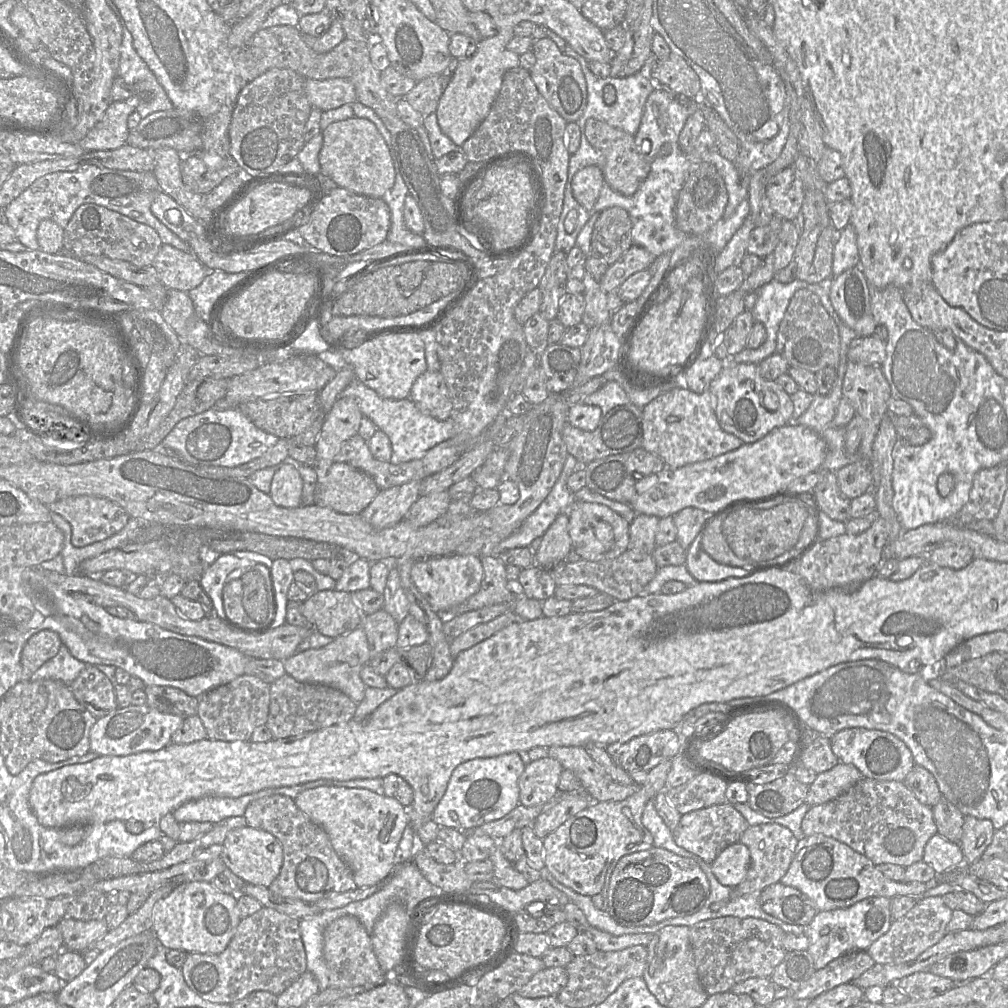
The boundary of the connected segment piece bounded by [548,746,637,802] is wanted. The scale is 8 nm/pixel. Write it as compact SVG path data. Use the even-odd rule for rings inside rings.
M554 746L548 749L549 756L556 759L564 770L571 770L581 781L592 802L622 801L631 796L637 786L615 782L581 746Z

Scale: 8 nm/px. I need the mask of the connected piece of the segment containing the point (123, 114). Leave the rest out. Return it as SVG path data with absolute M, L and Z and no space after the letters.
M138 95L124 101L112 101L101 121L78 145L86 152L114 150L125 145L130 132L128 118L141 101Z

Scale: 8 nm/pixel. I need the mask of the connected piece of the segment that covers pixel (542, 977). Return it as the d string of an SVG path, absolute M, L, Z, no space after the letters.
M546 967L537 972L517 993L524 998L557 996L567 982L568 974L564 967Z

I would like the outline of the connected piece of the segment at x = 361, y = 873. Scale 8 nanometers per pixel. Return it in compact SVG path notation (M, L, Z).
M319 786L302 791L295 804L329 836L338 856L351 868L358 888L385 881L395 867L394 856L405 827L408 810L400 802L365 788Z

